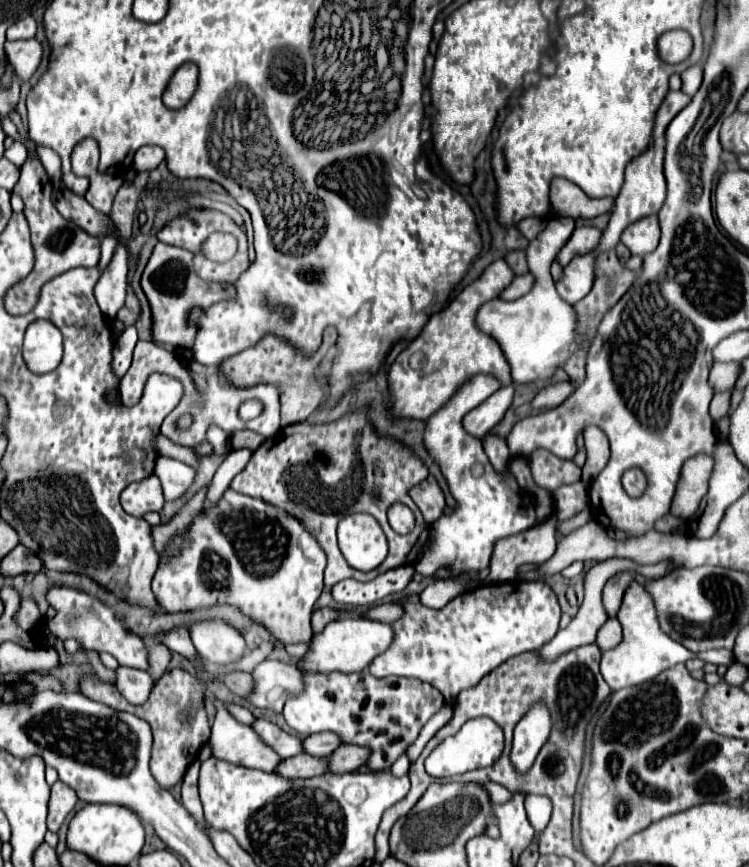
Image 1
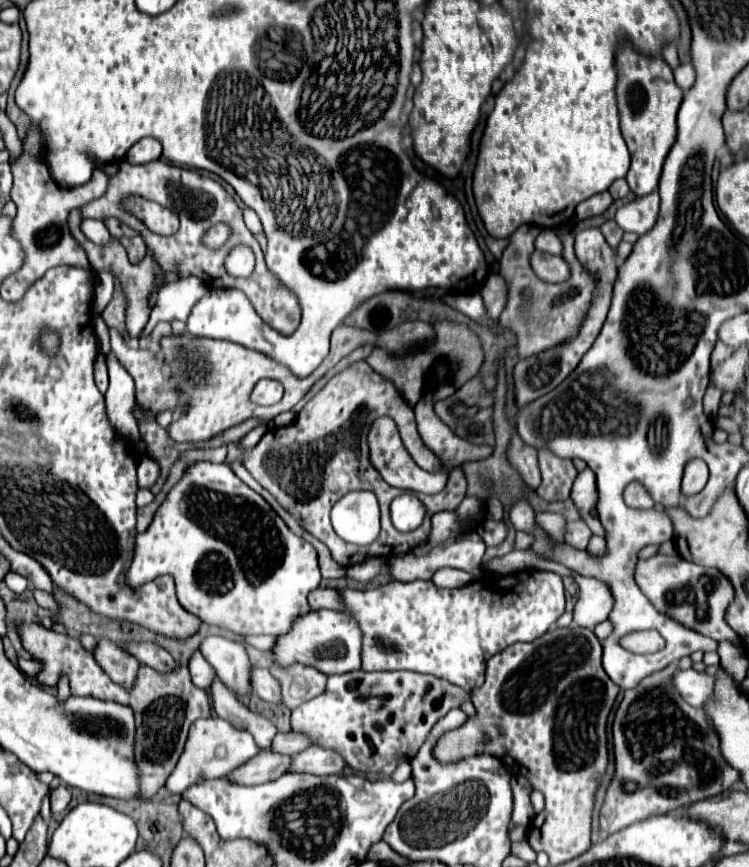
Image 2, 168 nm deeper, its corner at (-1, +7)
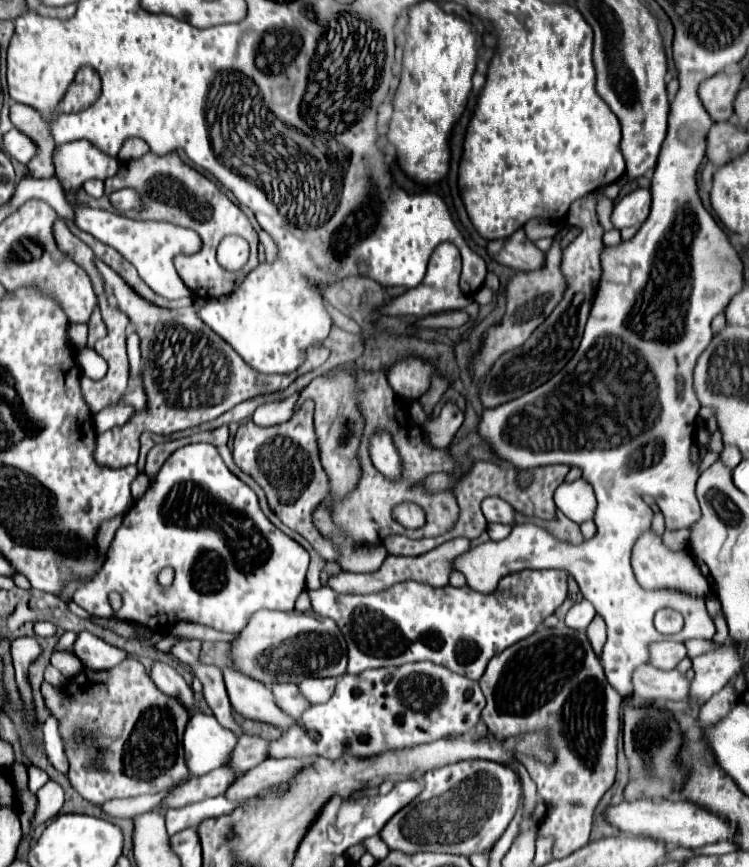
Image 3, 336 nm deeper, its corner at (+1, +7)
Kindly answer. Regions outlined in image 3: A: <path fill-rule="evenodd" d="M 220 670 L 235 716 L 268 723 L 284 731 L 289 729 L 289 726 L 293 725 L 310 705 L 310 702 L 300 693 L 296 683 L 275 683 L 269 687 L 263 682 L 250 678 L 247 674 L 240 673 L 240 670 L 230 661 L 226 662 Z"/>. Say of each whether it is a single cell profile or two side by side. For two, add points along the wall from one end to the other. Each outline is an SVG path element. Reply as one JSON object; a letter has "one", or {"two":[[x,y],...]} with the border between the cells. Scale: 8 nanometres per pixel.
{"A":{"two":[[271,687],[276,705],[295,719]]}}

